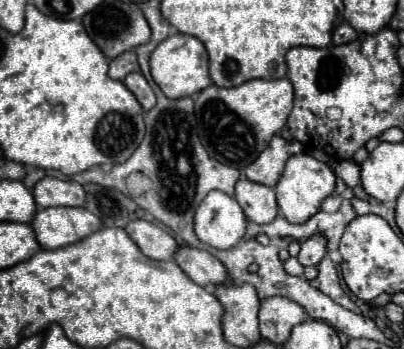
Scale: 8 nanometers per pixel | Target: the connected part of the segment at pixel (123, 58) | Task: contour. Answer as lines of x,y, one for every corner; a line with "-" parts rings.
125,51
123,55
115,57
109,61
109,77
123,81
125,75
129,75
131,71
139,71
139,63
137,63
137,55
135,51

